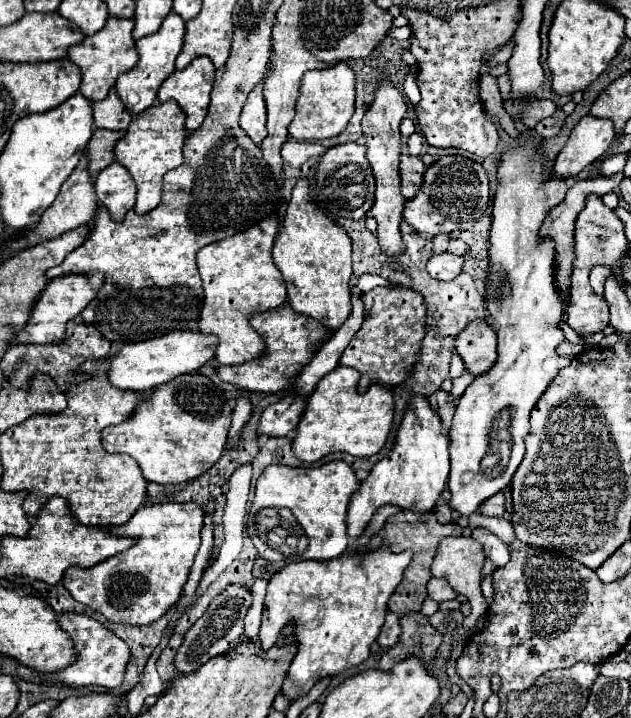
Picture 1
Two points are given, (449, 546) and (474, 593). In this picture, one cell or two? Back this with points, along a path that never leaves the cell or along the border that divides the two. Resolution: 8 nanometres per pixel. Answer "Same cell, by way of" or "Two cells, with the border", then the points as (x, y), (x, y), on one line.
Same cell, by way of (471, 585)

